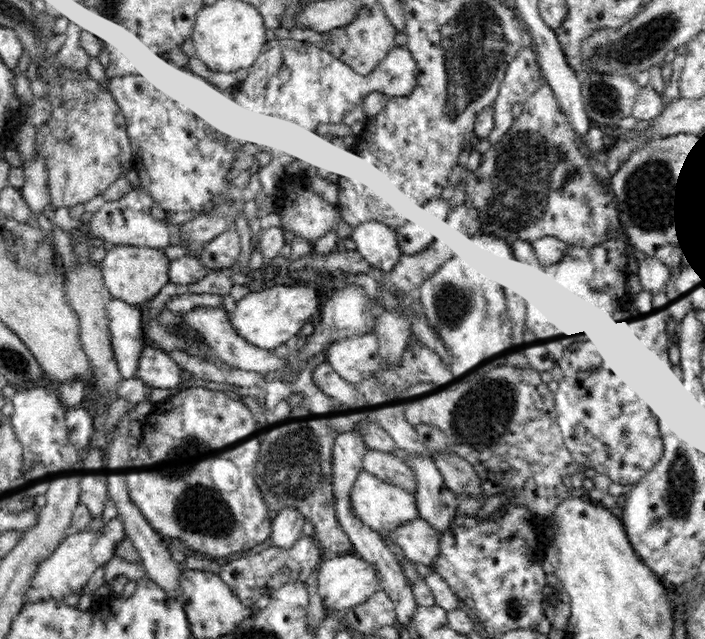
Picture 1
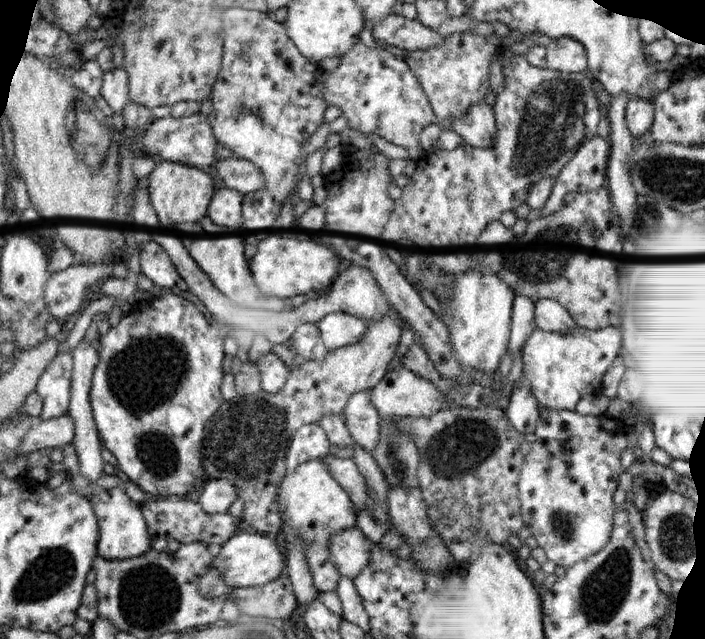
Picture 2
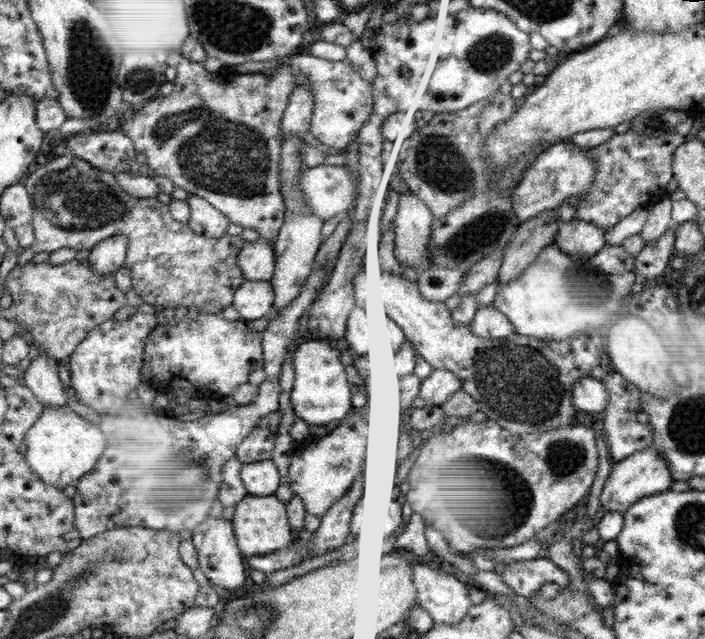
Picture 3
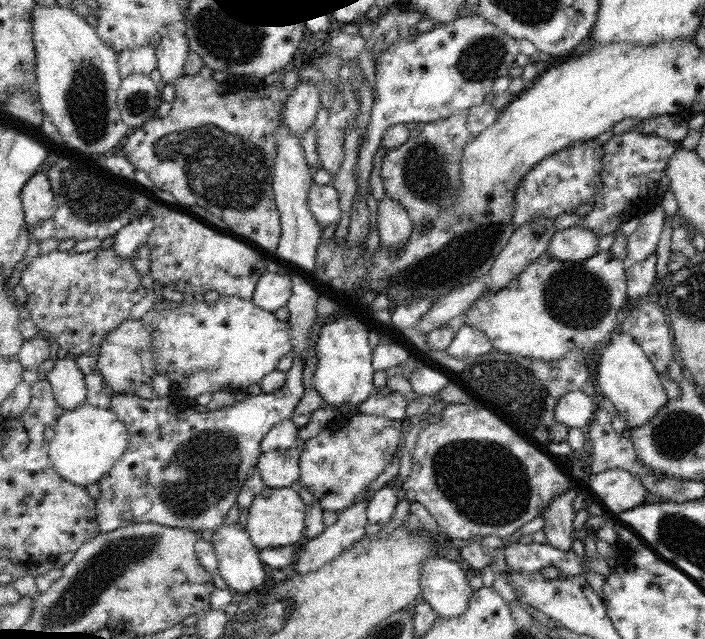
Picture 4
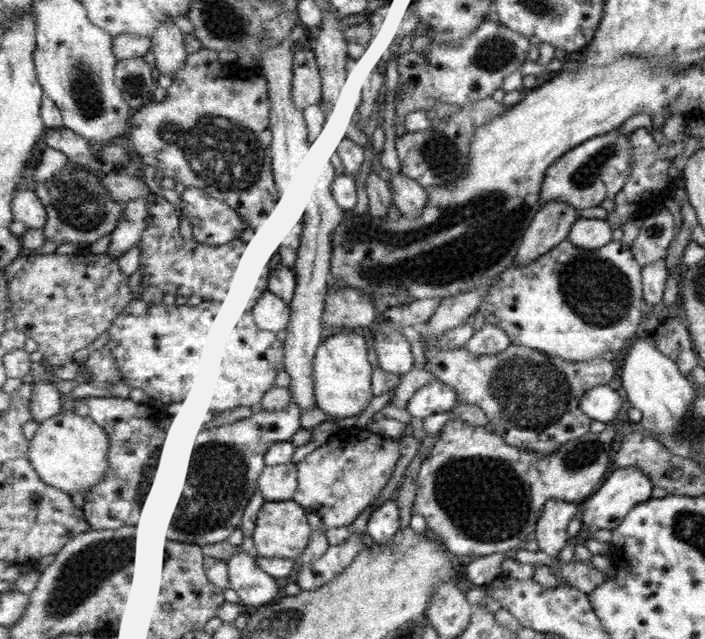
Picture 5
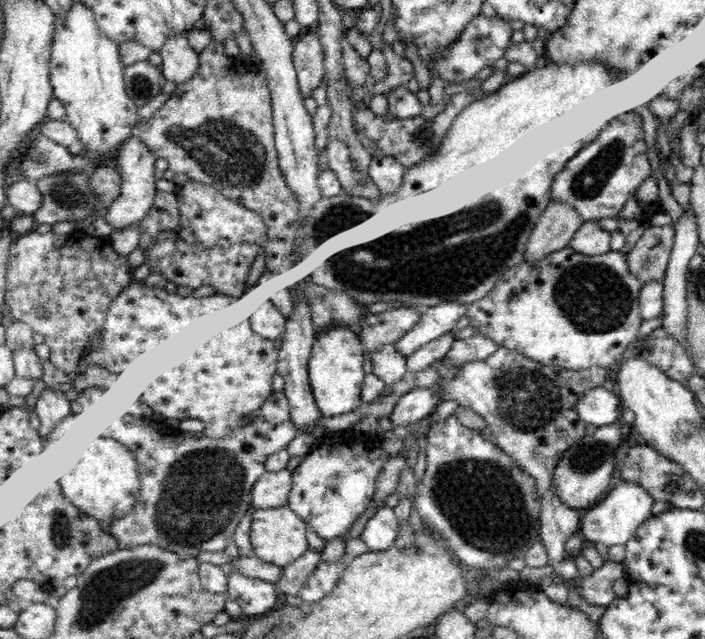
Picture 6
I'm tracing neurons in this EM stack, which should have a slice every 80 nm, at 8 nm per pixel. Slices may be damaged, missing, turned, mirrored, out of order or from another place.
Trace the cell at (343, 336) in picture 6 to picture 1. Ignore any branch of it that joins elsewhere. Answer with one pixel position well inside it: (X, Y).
(266, 319)

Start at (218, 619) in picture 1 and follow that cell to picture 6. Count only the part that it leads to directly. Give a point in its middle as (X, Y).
(616, 521)

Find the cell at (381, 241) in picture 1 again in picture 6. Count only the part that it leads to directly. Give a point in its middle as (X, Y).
(268, 322)

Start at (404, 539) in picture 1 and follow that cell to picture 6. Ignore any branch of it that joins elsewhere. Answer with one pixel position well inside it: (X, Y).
(592, 240)

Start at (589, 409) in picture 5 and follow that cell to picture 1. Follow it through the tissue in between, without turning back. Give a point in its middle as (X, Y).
(286, 528)

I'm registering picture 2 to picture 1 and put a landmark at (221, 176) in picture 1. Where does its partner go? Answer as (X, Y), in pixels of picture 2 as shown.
(294, 133)

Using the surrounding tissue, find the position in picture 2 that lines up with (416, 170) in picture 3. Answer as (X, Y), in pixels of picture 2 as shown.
(475, 417)

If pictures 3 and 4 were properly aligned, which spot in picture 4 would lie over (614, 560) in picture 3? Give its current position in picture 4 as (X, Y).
(613, 548)

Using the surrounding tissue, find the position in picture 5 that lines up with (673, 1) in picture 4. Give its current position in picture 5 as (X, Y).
(688, 3)

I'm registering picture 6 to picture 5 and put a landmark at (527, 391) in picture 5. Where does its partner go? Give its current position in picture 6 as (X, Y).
(517, 391)

